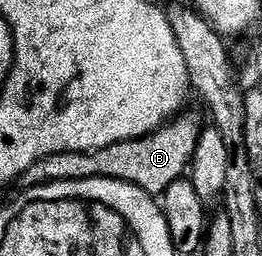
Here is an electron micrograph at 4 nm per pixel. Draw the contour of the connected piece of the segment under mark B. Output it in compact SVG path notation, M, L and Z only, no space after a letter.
M183 112L160 129L146 134L143 138L128 140L120 144L112 144L103 150L95 150L91 154L69 154L60 152L52 156L44 156L44 160L36 160L28 172L18 177L17 185L26 192L34 192L47 186L50 182L59 184L82 184L85 178L115 178L128 184L136 184L144 192L161 196L176 179L183 177L194 160L196 144L200 140L204 123L194 114Z

